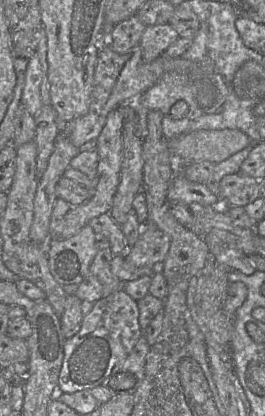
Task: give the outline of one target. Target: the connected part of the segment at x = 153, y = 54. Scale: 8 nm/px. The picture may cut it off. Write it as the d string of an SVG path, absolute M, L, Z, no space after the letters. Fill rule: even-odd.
M169 22L147 26L140 40L143 60L145 62L155 60L178 38L177 30Z

